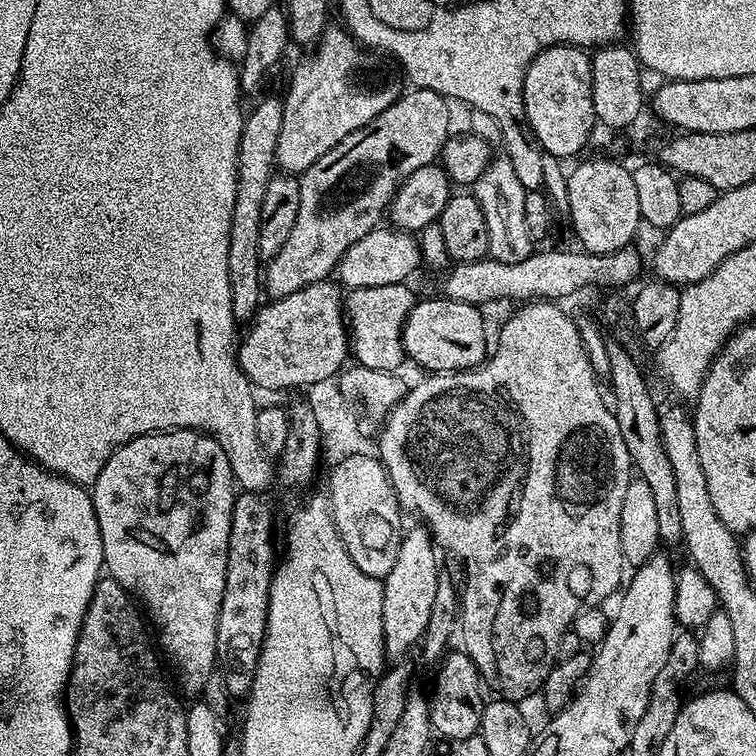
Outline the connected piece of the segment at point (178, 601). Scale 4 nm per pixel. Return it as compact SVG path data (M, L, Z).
M176 428L176 429L174 429L174 431L172 431L172 432L151 432L151 434L150 434L150 435L148 435L148 436L135 436L135 438L134 438L134 439L133 439L133 440L131 440L131 441L130 441L130 442L126 442L126 443L125 443L125 444L124 444L124 445L123 445L123 446L122 446L122 447L121 447L121 448L119 448L119 449L118 449L118 450L117 450L117 451L116 451L116 452L115 452L115 453L114 453L114 454L110 454L110 458L109 458L109 459L108 459L108 461L107 461L107 462L105 462L105 464L104 464L104 465L103 465L103 466L102 466L102 470L101 470L101 471L100 471L100 473L99 473L99 474L98 474L98 478L97 478L97 479L96 479L96 481L94 481L94 482L93 482L93 484L92 484L92 485L90 485L90 495L91 495L91 498L92 498L92 501L93 501L93 502L94 502L94 514L95 514L95 515L96 515L96 517L97 517L97 518L98 518L98 530L99 530L99 531L100 531L100 533L101 533L101 534L102 534L102 546L103 546L103 547L104 547L104 568L105 568L105 569L106 569L106 572L107 572L107 575L108 575L108 576L109 576L109 577L111 577L111 579L113 579L113 580L116 580L116 581L117 581L117 582L118 582L118 583L119 583L119 584L121 584L121 585L122 585L122 586L123 586L123 587L124 587L124 588L125 588L125 589L126 589L126 590L127 590L127 592L128 592L128 595L129 595L129 596L131 596L131 597L133 597L133 598L135 598L135 599L136 599L136 600L137 600L137 601L139 601L139 603L140 603L140 604L141 604L141 605L142 605L142 608L143 608L143 611L144 611L144 612L145 612L145 613L146 613L146 616L147 616L147 619L148 619L148 620L149 620L149 621L150 621L150 624L151 624L151 627L152 627L152 628L153 628L153 629L154 629L154 632L155 632L155 628L154 628L154 627L156 627L156 632L157 632L157 634L158 634L158 635L160 635L160 644L161 644L161 645L160 645L160 644L159 644L159 647L160 647L160 648L161 648L161 649L162 649L162 652L163 652L163 648L162 648L162 647L164 647L164 652L165 652L165 654L166 654L166 655L168 655L168 656L169 656L169 658L170 658L170 659L172 659L172 664L173 664L173 666L174 666L174 667L176 667L176 668L177 668L177 670L178 670L178 671L180 671L180 672L181 672L181 676L180 676L180 680L181 680L181 682L182 682L182 683L184 683L184 684L185 684L185 686L186 686L186 687L188 687L188 688L193 688L193 690L194 690L194 691L196 691L196 694L200 694L200 693L203 693L203 690L204 690L204 683L205 683L205 682L207 682L207 679L208 679L208 678L210 678L210 676L211 676L211 674L212 674L212 672L213 672L213 669L215 669L215 668L216 668L216 667L217 667L217 664L218 664L218 657L217 657L217 655L216 655L216 643L217 643L217 642L218 642L218 614L219 614L219 613L220 613L220 611L221 611L221 610L222 610L222 594L223 594L223 593L224 593L224 591L225 591L225 590L226 590L226 558L227 558L227 557L228 557L228 543L229 543L229 542L230 542L230 522L231 522L231 521L232 521L232 503L233 503L233 502L235 502L235 501L236 501L236 497L237 497L237 495L238 495L238 492L237 492L237 489L236 489L236 488L235 488L235 487L234 487L234 481L233 481L233 479L232 479L232 471L231 471L231 470L230 470L230 462L229 462L229 461L228 461L228 459L227 459L227 458L226 458L226 450L222 450L222 446L218 446L218 442L217 442L217 441L216 441L216 439L214 439L214 438L213 438L213 436L205 436L205 435L204 435L204 433L203 433L203 432L196 432L196 431L194 431L194 430L193 430L193 428Z

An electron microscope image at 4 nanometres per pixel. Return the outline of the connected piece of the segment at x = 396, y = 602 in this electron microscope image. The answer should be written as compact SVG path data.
M427 527L412 528L403 533L398 546L398 556L390 574L383 577L382 630L384 631L384 654L396 662L408 651L415 649L424 636L426 622L430 622L430 606L434 606L434 590L438 590L441 569L436 569L437 545Z

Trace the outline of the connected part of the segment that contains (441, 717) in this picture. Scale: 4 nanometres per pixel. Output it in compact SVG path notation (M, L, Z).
M463 650L449 651L440 660L436 672L436 685L428 696L428 713L432 723L432 731L437 737L445 736L449 742L465 740L477 735L482 722L482 710L486 703L486 695L480 689L482 677L478 666Z

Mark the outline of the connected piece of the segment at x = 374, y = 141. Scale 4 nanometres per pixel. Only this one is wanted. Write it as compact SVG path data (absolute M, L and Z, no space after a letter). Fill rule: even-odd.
M412 88L405 91L389 108L382 110L382 114L366 122L366 126L354 130L354 134L346 134L346 138L342 138L334 150L326 150L326 154L322 154L314 166L306 169L299 177L300 205L298 218L294 218L294 230L290 230L290 238L286 238L282 250L267 261L262 272L262 288L269 297L294 294L294 290L302 290L314 282L329 279L337 271L346 250L350 250L358 238L366 238L366 234L381 227L388 205L400 189L401 182L414 174L414 170L422 170L422 166L433 163L448 141L446 104L445 97L434 90Z

